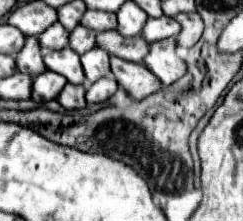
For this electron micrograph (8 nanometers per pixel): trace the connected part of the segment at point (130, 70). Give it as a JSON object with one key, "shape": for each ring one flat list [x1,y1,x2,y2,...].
{"shape":[[110,57,110,65,112,65,112,73,118,81,118,85,132,97,132,99,144,99,156,91,160,91,162,83,158,83,156,75,152,75,146,65,142,63,132,63,132,61,124,61,120,57]]}

